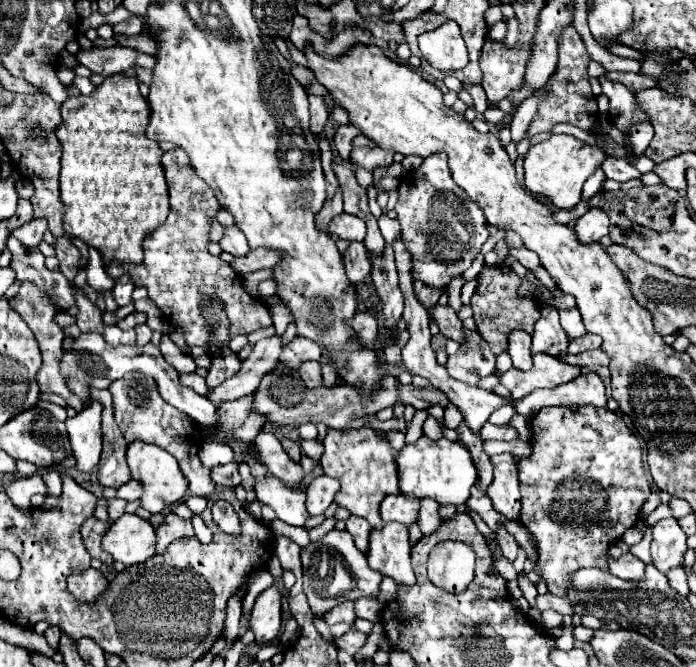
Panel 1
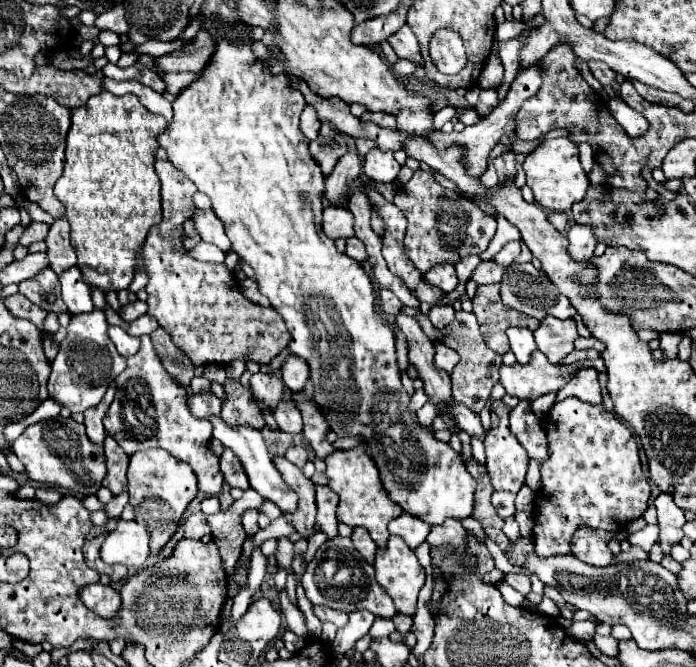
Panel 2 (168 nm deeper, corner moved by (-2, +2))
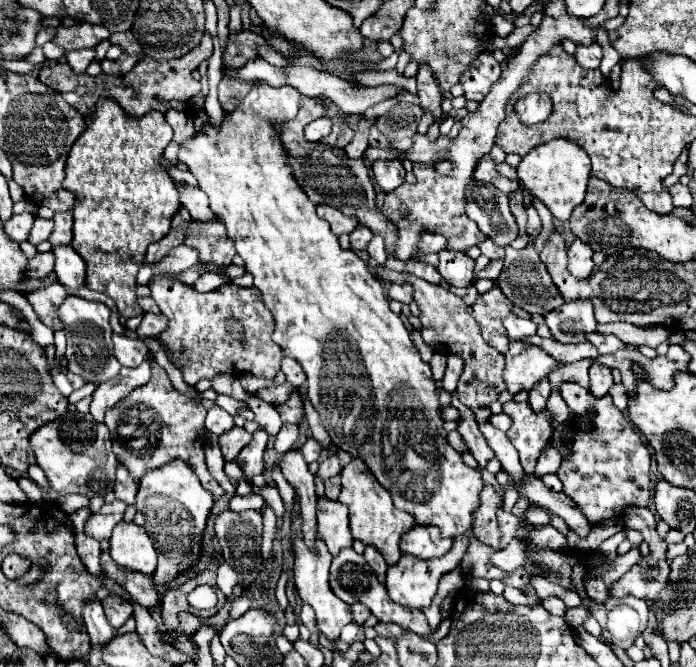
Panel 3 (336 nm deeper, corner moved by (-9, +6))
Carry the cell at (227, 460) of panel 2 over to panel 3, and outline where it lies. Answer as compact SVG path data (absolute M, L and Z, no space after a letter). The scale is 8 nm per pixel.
M256 430L254 438L248 446L244 446L236 458L238 466L244 472L244 478L250 480L256 474L264 474L264 448L268 442L268 434L264 430Z

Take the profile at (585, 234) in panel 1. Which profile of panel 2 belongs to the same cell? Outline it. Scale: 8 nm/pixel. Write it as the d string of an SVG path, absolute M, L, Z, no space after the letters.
M573 224L571 230L569 230L569 246L567 246L567 252L571 254L571 258L575 262L587 262L593 258L593 250L597 246L597 240L591 232L591 226L577 226Z

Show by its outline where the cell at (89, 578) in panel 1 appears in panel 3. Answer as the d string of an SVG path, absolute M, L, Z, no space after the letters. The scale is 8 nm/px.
M110 594L102 600L102 606L104 606L104 612L106 612L106 618L108 622L118 630L134 612L134 606L126 600L122 600L118 594Z

